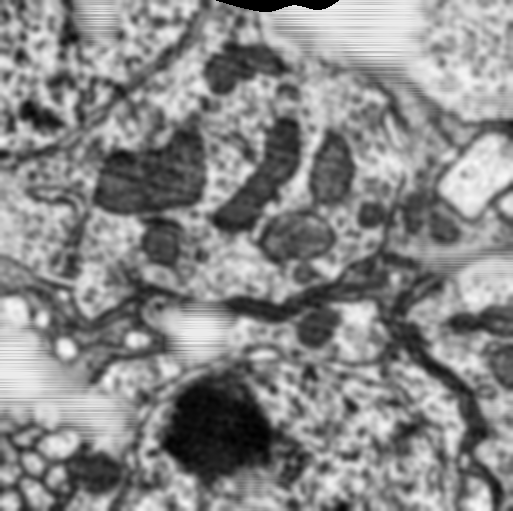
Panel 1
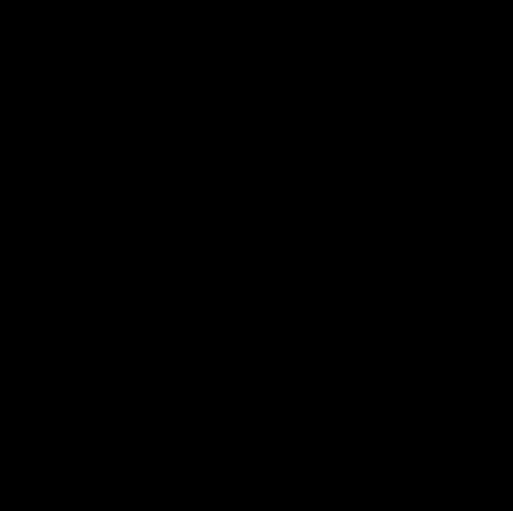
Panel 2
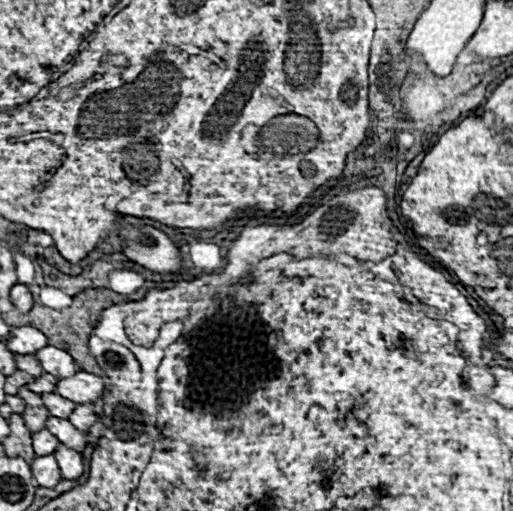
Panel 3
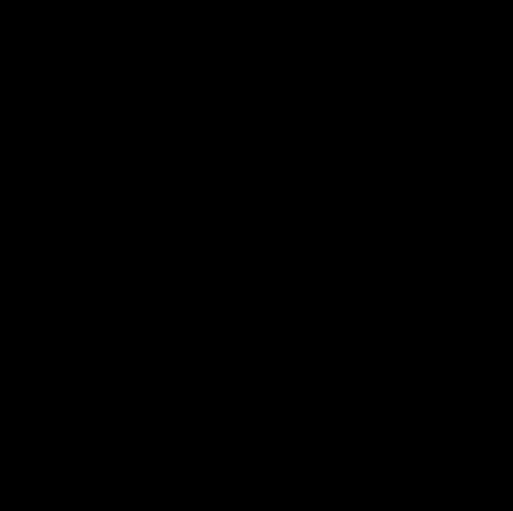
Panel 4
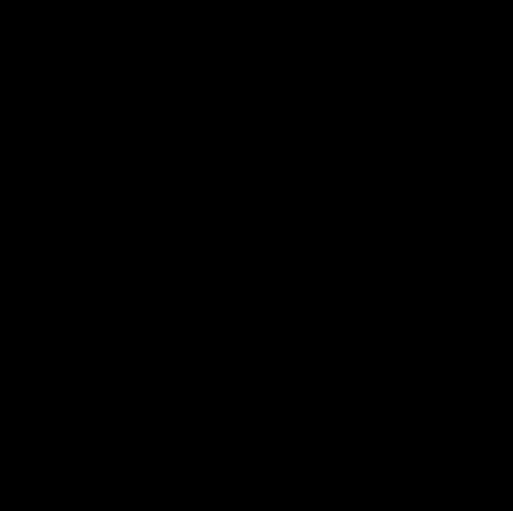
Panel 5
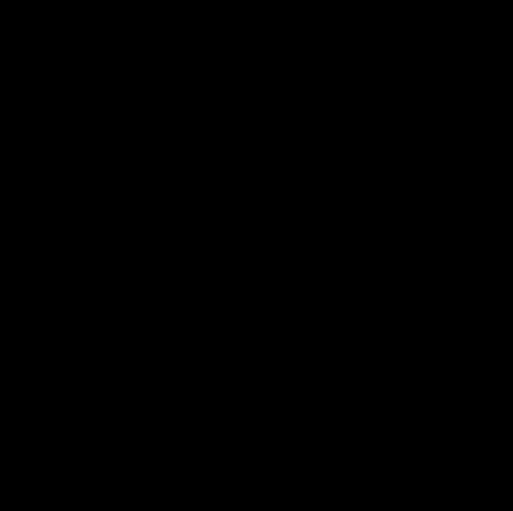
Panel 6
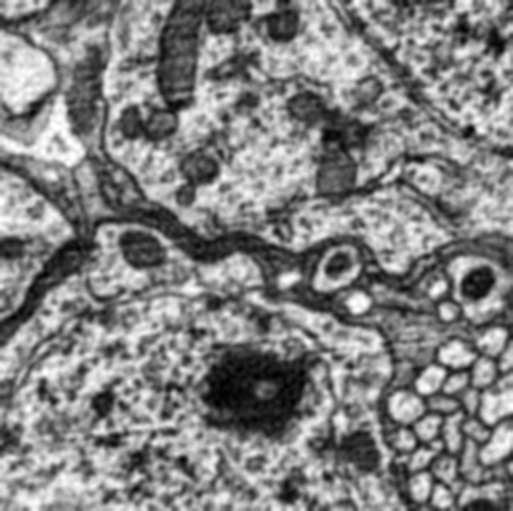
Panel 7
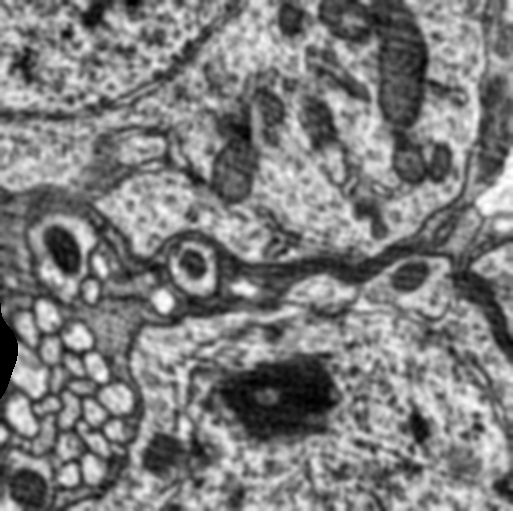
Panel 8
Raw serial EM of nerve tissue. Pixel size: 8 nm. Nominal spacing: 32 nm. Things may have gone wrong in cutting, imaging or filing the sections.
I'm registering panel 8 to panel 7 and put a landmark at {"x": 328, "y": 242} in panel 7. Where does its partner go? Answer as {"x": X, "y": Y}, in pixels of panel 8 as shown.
{"x": 214, "y": 246}

